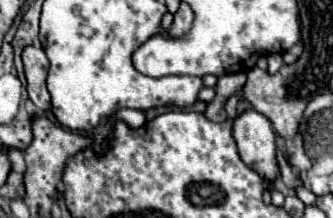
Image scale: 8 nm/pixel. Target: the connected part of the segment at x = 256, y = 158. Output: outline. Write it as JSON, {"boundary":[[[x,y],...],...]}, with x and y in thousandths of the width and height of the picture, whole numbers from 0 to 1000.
{"boundary":[[[763,495],[733,505],[697,550],[703,642],[715,661],[721,725],[763,771],[793,826],[823,826],[835,798],[829,651],[811,550]]]}

